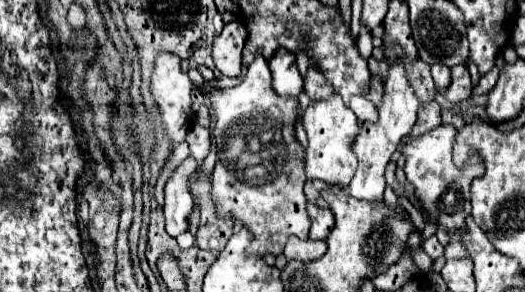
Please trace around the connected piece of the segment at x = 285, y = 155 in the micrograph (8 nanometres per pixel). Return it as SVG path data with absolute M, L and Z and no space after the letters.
M261 51L239 85L211 91L209 109L217 117L217 163L211 177L217 213L241 221L255 235L251 245L259 255L279 255L289 235L307 239L311 219L303 193L307 181L305 151L295 137L295 123L301 119L299 101L297 97L279 97L273 91L271 71Z

